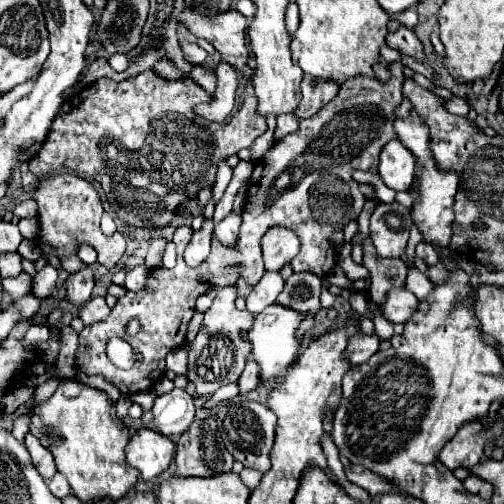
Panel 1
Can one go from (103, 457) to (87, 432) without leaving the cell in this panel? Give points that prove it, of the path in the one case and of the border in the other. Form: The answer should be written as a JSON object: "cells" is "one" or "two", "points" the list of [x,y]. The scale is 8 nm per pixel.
{"cells":"one","points":[[101,441]]}

